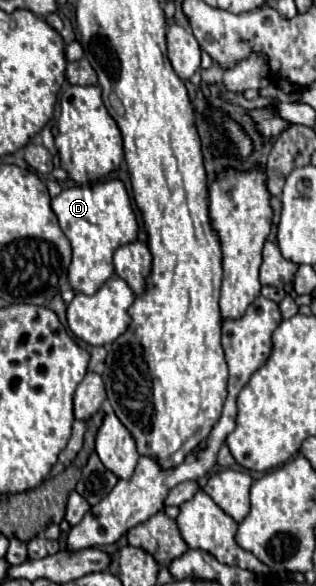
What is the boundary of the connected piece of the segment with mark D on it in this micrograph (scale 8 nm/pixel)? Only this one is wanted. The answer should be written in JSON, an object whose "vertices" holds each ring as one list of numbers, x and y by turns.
{"vertices":[[120,180,96,182,92,186,74,186,62,190,52,198,52,210,60,222,62,232,72,244,72,262,68,266,68,282,74,292,94,294,112,274,112,254,118,246,136,240,138,222,134,218,128,192]]}

